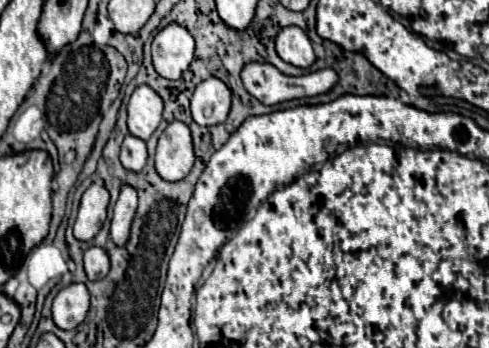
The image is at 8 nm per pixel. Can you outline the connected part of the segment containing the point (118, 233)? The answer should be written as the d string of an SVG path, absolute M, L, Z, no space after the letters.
M128 185L122 187L116 207L114 207L112 225L110 225L110 237L112 237L114 245L118 245L118 247L124 247L130 239L130 227L132 227L132 219L136 213L136 205L138 205L136 191Z

